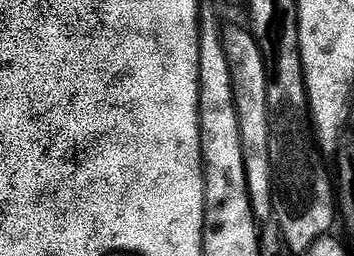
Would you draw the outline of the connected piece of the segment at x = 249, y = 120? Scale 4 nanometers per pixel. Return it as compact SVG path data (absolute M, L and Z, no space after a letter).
M221 27L223 52L227 55L227 62L230 65L231 81L233 82L234 105L238 111L239 133L242 135L243 164L249 163L246 169L248 195L253 191L263 193L265 203L273 203L273 174L271 173L271 135L269 133L269 110L267 109L267 69L265 58L255 41L252 30L241 27Z

